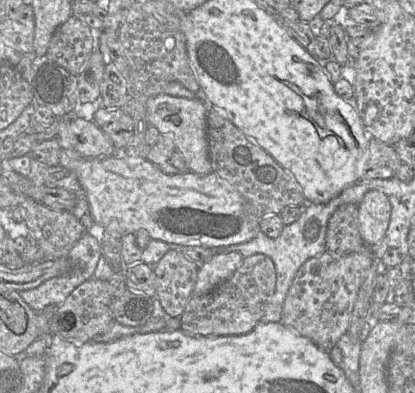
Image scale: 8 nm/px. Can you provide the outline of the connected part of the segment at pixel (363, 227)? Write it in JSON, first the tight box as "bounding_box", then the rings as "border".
{"bounding_box":[358,189,390,247],"border":[[[378,189],[368,190],[358,203],[358,229],[368,246],[374,247],[384,240],[390,217],[388,196]]]}

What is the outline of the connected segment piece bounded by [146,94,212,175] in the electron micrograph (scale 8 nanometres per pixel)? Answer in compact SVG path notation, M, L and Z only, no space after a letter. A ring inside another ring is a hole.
M160 94L150 98L146 104L149 124L155 126L161 134L168 135L184 157L190 172L204 175L212 171L208 155L207 110L198 99L187 99Z

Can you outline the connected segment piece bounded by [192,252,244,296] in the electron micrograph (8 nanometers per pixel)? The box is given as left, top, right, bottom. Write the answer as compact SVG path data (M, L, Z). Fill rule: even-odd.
M238 252L220 253L214 255L208 262L199 264L192 295L203 296L211 292L235 272L243 258Z

